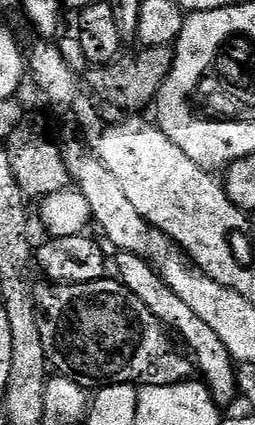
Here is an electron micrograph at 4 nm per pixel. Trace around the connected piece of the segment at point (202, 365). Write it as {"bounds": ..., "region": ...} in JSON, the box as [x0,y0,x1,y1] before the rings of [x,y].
{"bounds":[115,251,239,408],"region":[[[119,251],[115,256],[119,281],[138,296],[146,304],[146,308],[153,312],[155,318],[169,331],[181,336],[185,342],[183,345],[189,350],[193,363],[199,375],[201,372],[201,379],[211,392],[212,401],[217,407],[225,408],[224,406],[230,405],[239,395],[238,370],[229,350],[215,335],[215,331],[211,330],[210,324],[199,319],[194,310],[187,307],[180,296],[174,294],[173,290],[162,281],[159,271],[153,265],[151,267],[143,255]]]}

